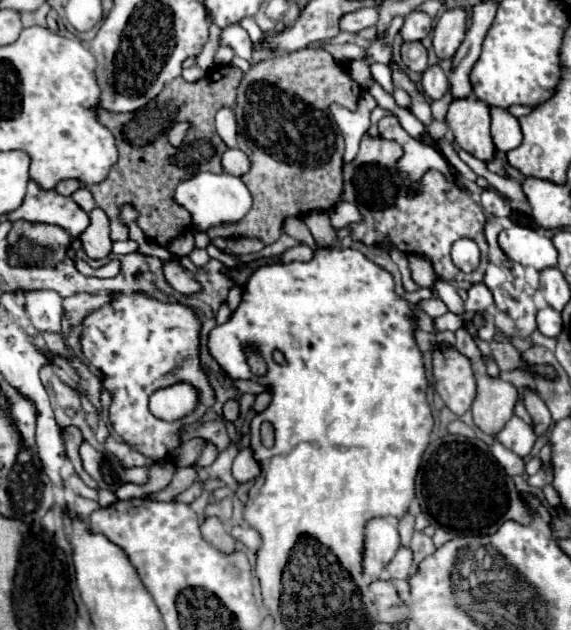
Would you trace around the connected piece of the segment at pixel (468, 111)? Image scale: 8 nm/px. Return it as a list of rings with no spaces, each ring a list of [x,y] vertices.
[[[473,96],[453,100],[447,112],[447,126],[459,148],[483,162],[493,160],[497,148],[489,132],[489,106],[485,102]]]

